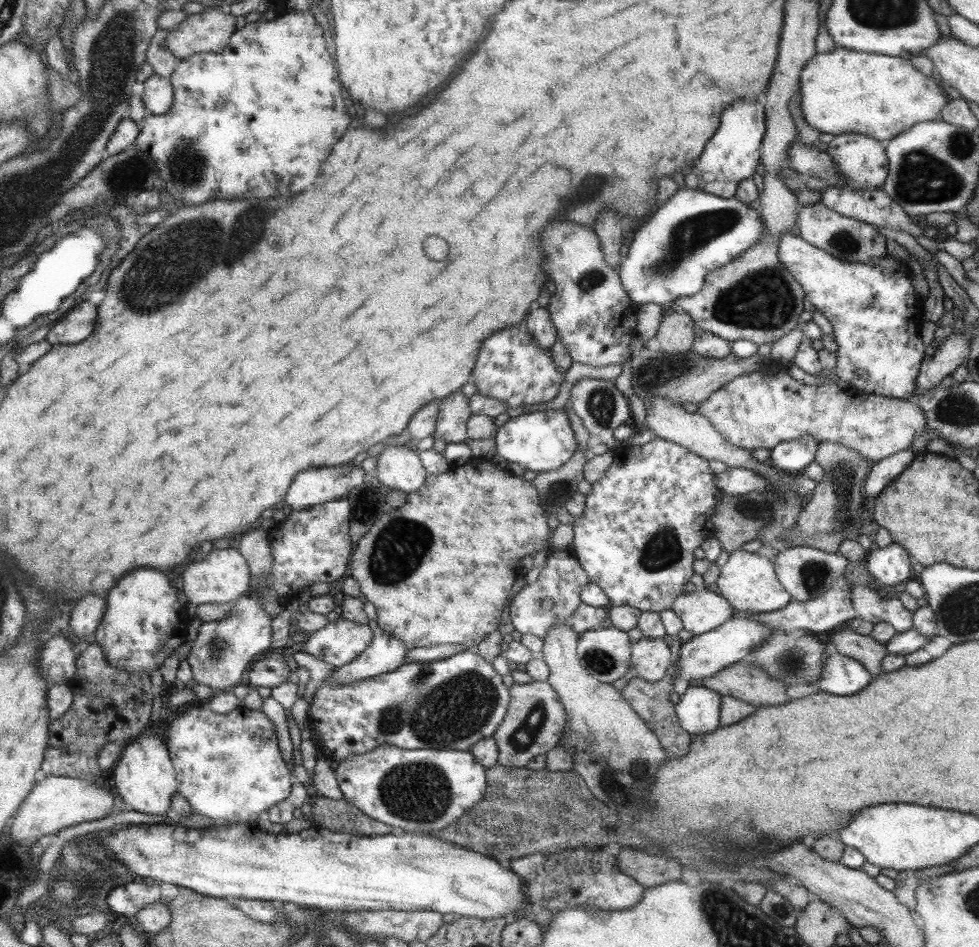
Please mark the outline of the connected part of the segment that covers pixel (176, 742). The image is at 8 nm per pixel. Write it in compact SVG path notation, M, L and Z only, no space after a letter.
M201 703L198 706L191 706L183 710L181 713L178 712L169 727L167 728L167 750L170 750L171 762L173 763L175 770L175 778L178 779L177 792L189 802L189 808L193 808L193 814L199 814L199 816L207 816L216 823L224 824L236 824L236 823L248 823L255 821L257 816L261 812L265 812L270 809L271 806L277 805L278 802L285 800L287 794L289 794L289 786L291 786L291 772L285 768L285 761L283 761L281 748L278 746L278 740L275 740L275 726L271 724L271 720L267 718L261 710L249 710L248 708L237 708L227 712L227 714L215 714L210 711L207 705Z

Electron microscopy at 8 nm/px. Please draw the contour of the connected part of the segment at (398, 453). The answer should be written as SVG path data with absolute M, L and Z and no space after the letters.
M405 446L383 449L377 460L377 481L383 490L397 490L406 495L423 485L428 473L423 469L416 451Z

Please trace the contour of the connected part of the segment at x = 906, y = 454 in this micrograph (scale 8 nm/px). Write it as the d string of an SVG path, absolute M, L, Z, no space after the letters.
M911 450L899 451L890 457L872 463L872 468L863 484L863 494L877 497L879 493L890 485L899 474L906 470L914 461Z

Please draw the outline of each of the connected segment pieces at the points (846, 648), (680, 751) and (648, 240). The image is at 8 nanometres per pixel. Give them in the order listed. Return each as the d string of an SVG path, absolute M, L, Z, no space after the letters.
M847 627L832 634L830 642L835 651L858 660L874 677L881 668L881 658L885 656L885 645L870 636L861 636L851 632Z
M670 666L666 670L666 676L658 682L646 682L641 678L633 677L621 688L623 698L634 709L635 714L638 714L639 718L642 718L643 722L657 736L666 756L673 758L673 760L687 754L693 738L692 734L687 733L679 726L678 718L675 718L675 712L673 712L673 704L667 700L669 694L674 691L675 678L675 667Z
M686 186L677 190L661 208L645 222L633 236L631 248L628 248L625 260L618 267L619 278L622 278L623 290L634 304L667 304L681 296L693 296L705 284L706 274L719 268L739 256L739 253L759 243L763 237L763 222L759 210L731 198L719 198L717 195L691 191Z

